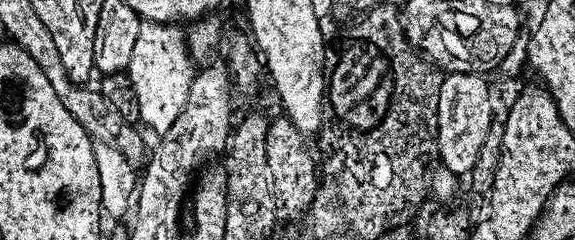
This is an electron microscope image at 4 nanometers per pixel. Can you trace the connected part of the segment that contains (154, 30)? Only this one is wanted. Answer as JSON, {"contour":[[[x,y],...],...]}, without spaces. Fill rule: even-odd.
{"contour":[[[144,22],[138,28],[138,41],[130,55],[128,79],[134,84],[134,96],[138,100],[139,121],[145,122],[157,135],[162,135],[181,112],[186,96],[190,93],[194,75],[194,59],[188,48],[183,29],[176,24]]]}

